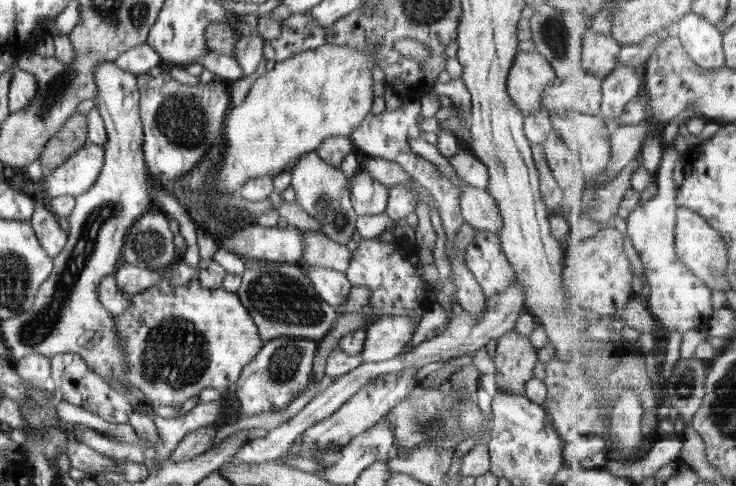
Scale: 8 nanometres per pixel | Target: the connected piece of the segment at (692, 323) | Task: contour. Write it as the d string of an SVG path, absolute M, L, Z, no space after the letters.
M665 149L656 173L656 180L660 184L660 192L654 198L636 206L636 211L630 218L626 218L627 234L630 236L634 248L641 258L644 275L650 286L650 295L646 298L648 307L661 319L669 332L700 329L707 331L713 325L717 303L712 297L713 288L700 275L696 274L681 258L677 247L677 234L680 226L679 198L681 187L676 180L676 166L678 154L673 149Z

